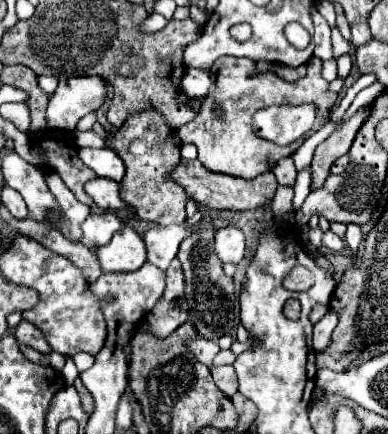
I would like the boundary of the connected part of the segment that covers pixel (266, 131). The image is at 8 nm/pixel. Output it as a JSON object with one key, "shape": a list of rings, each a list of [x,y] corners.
{"shape":[[[313,104],[294,107],[290,105],[272,105],[266,109],[260,109],[254,115],[254,131],[276,143],[276,145],[290,145],[304,137],[312,125],[317,114],[317,108]]]}

